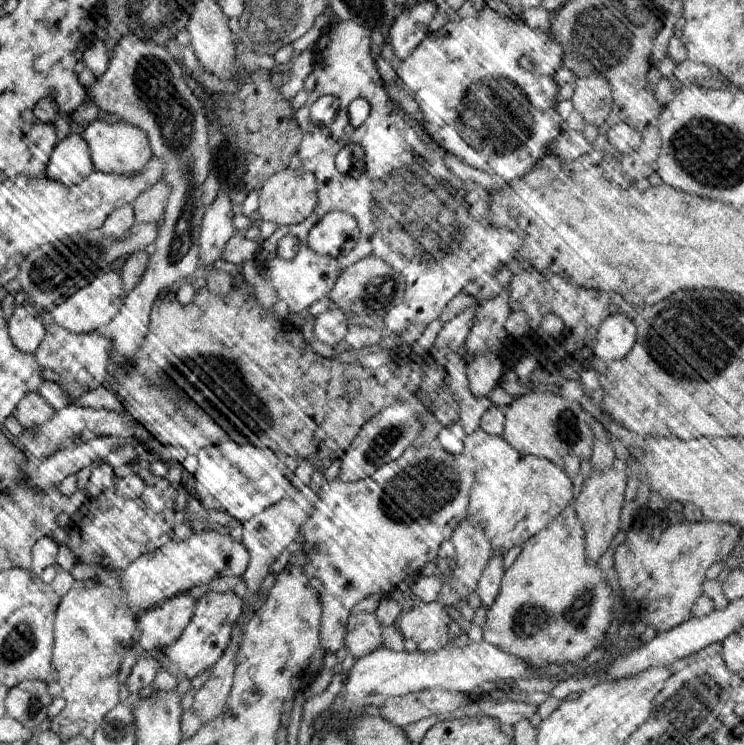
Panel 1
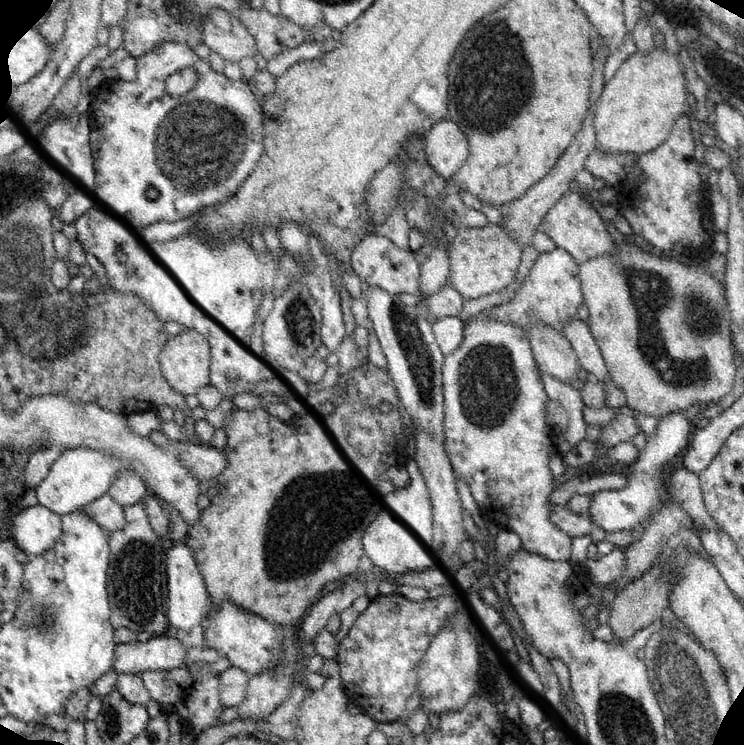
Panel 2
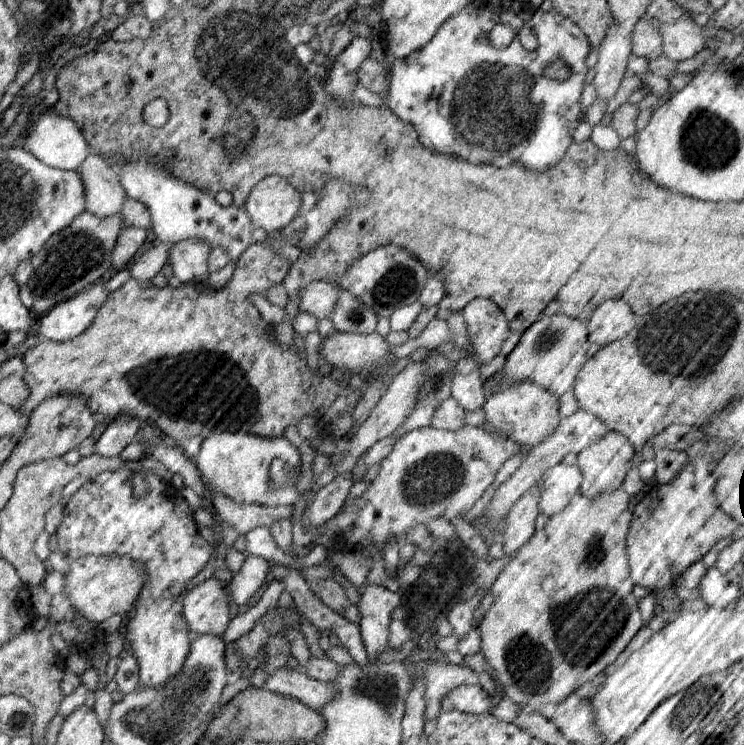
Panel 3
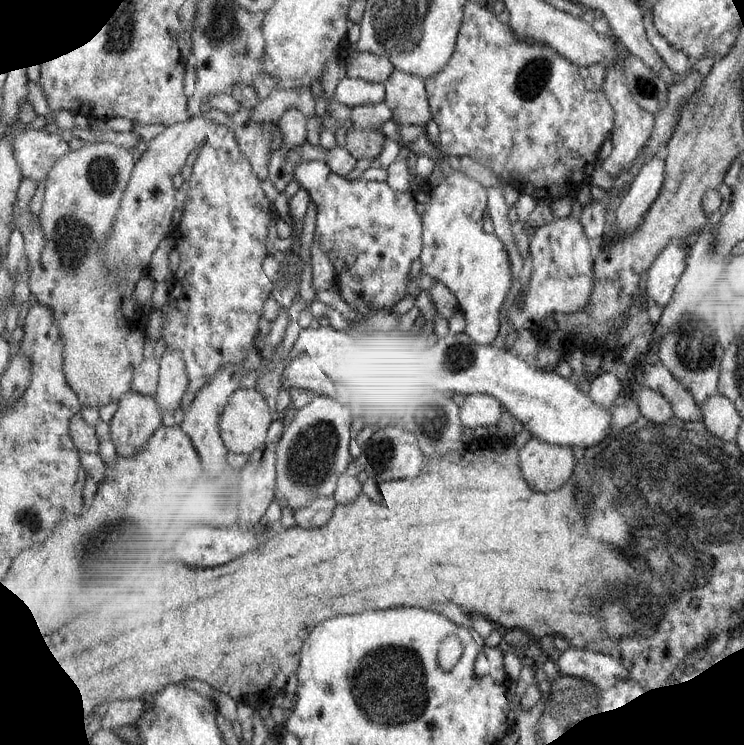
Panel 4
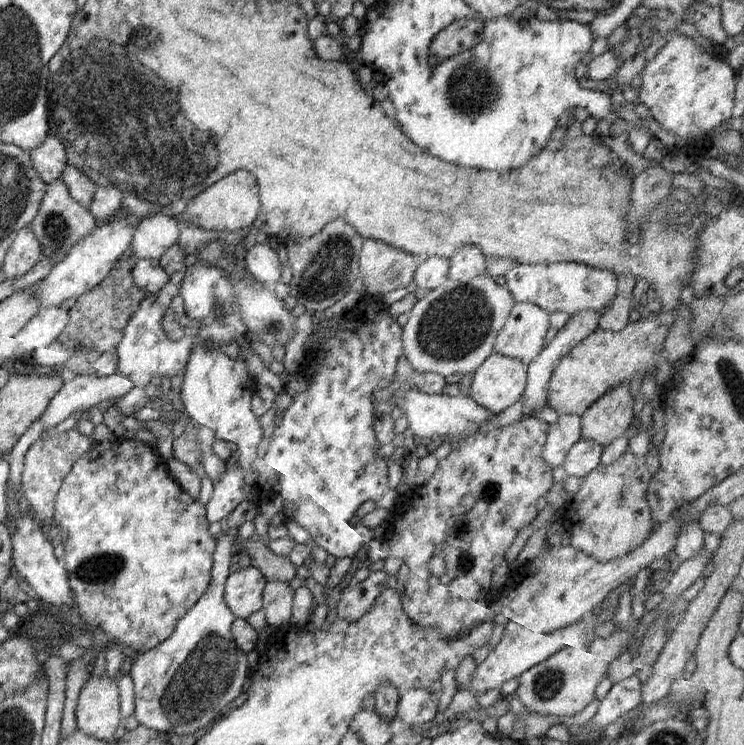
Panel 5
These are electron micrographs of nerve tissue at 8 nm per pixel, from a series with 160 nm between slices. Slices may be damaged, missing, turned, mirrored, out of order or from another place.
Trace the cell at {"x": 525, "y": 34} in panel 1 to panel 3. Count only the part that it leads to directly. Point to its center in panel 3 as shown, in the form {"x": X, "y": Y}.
{"x": 498, "y": 107}

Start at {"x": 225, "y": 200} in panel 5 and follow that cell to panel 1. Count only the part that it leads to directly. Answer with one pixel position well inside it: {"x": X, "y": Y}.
{"x": 291, "y": 197}

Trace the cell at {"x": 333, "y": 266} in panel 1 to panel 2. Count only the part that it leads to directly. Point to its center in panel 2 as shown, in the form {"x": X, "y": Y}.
{"x": 203, "y": 295}

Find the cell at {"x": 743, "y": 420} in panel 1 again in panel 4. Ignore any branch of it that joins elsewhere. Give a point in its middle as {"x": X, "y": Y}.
{"x": 91, "y": 556}

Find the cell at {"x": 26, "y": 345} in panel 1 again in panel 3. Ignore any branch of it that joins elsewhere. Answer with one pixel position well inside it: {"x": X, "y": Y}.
{"x": 0, "y": 300}

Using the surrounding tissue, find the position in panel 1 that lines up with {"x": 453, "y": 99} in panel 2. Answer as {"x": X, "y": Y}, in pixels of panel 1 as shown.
{"x": 658, "y": 312}

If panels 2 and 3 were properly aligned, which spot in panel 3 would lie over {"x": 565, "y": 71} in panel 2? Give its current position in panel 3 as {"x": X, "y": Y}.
{"x": 735, "y": 396}

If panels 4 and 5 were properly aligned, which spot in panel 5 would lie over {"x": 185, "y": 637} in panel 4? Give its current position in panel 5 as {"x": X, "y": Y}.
{"x": 642, "y": 218}

